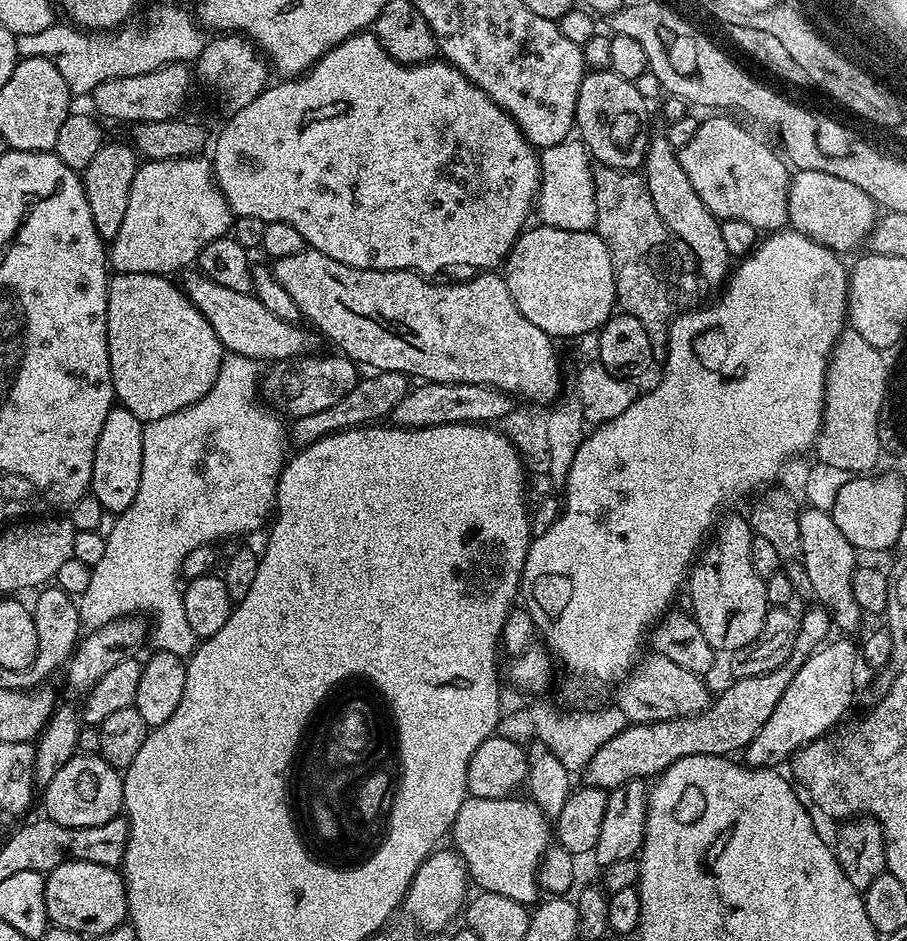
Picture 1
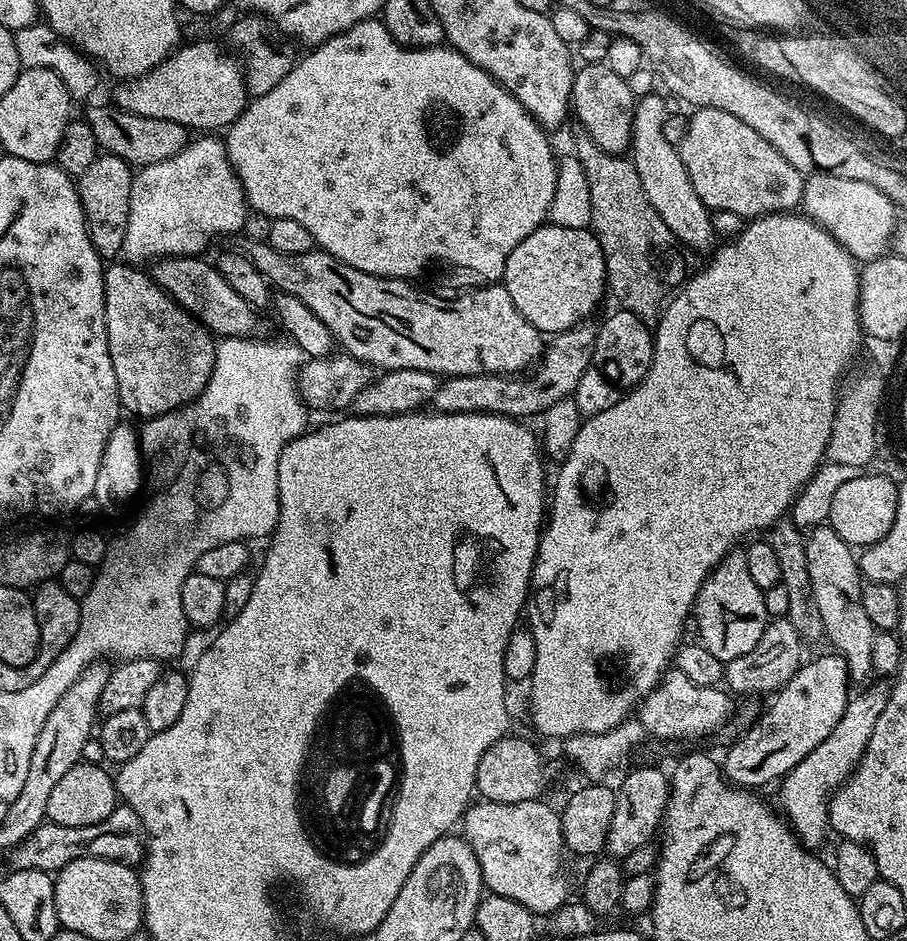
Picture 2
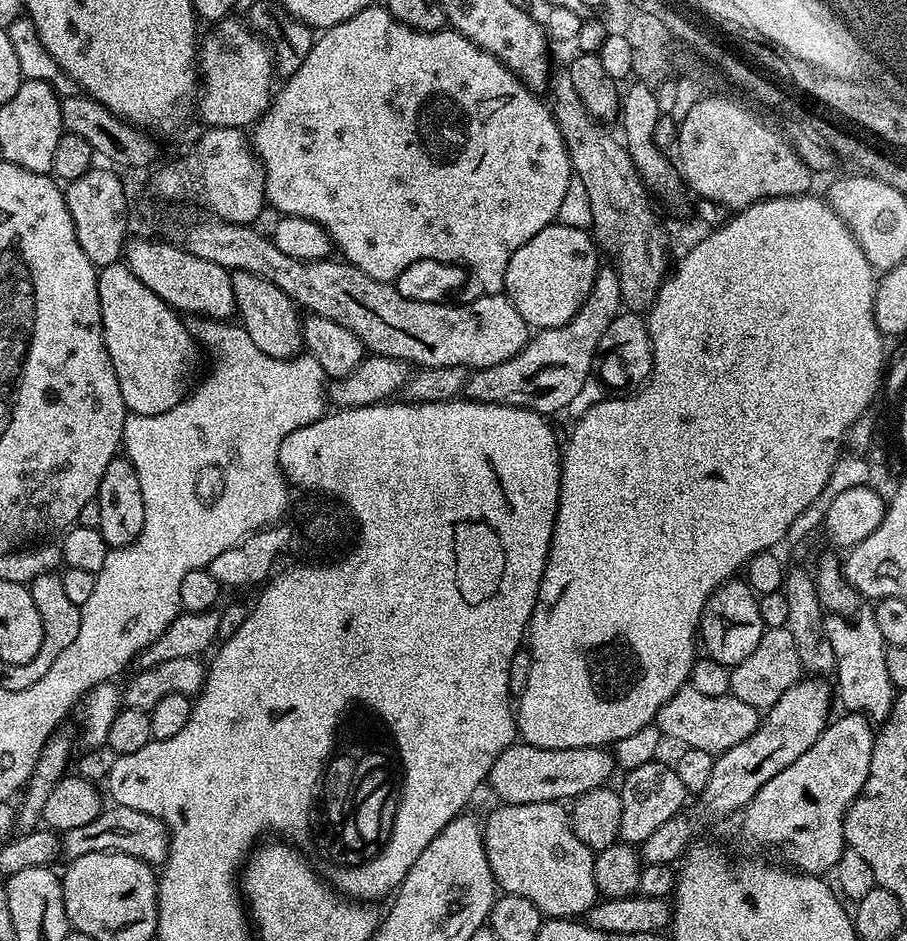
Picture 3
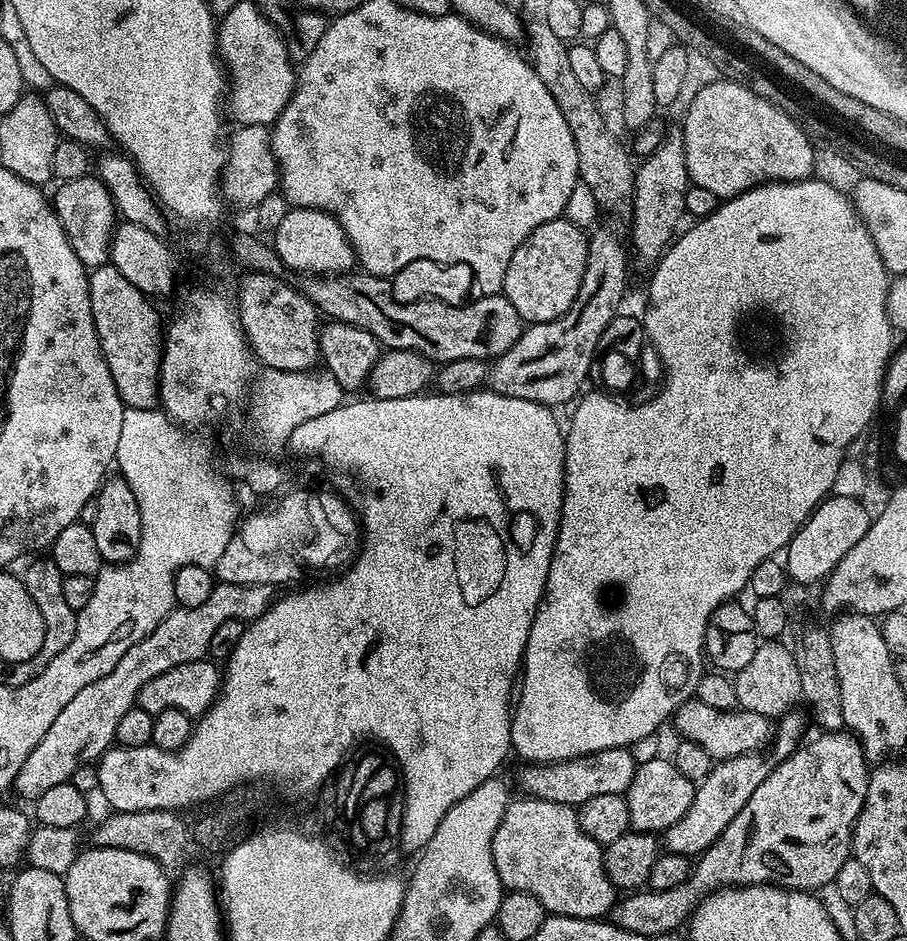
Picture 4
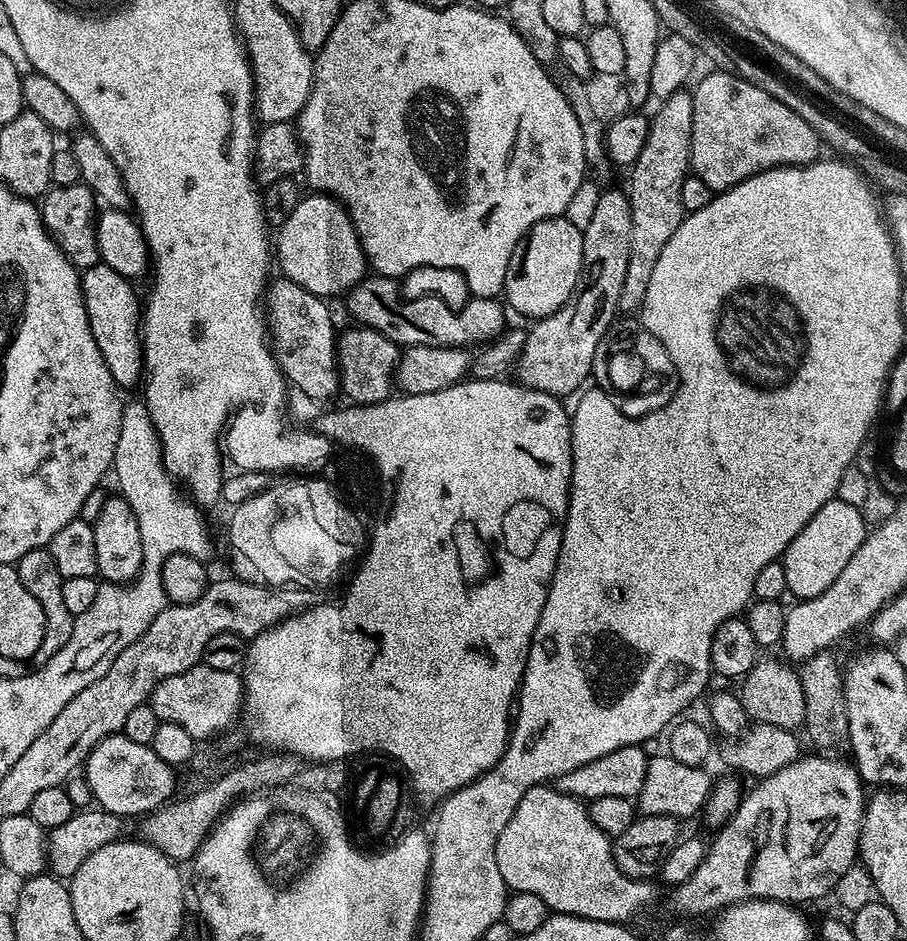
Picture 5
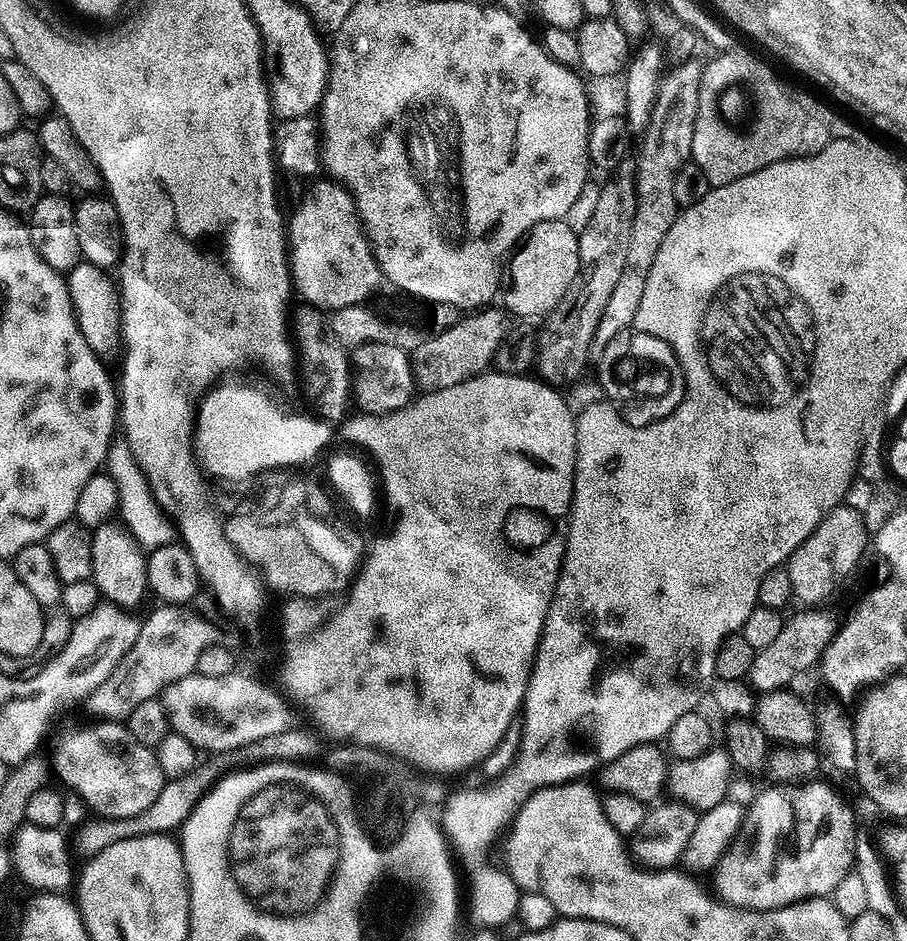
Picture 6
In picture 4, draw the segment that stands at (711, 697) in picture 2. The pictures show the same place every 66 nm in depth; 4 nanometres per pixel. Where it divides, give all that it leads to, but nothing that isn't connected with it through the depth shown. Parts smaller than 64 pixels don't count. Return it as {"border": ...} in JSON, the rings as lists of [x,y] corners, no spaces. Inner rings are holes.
{"border":[[[695,698],[687,700],[674,714],[676,728],[681,737],[701,744],[710,754],[713,761],[729,760],[745,756],[747,752],[763,749],[774,735],[774,724],[769,717],[743,710],[718,710],[714,706],[706,706],[706,702]]]}

